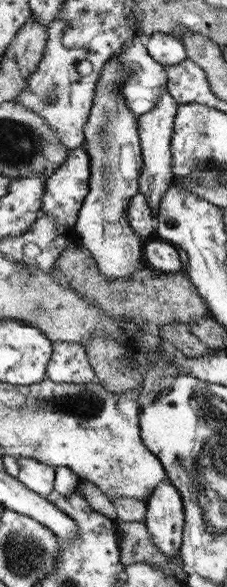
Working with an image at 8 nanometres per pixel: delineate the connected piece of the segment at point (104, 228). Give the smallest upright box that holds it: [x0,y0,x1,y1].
[74,55,145,281]

